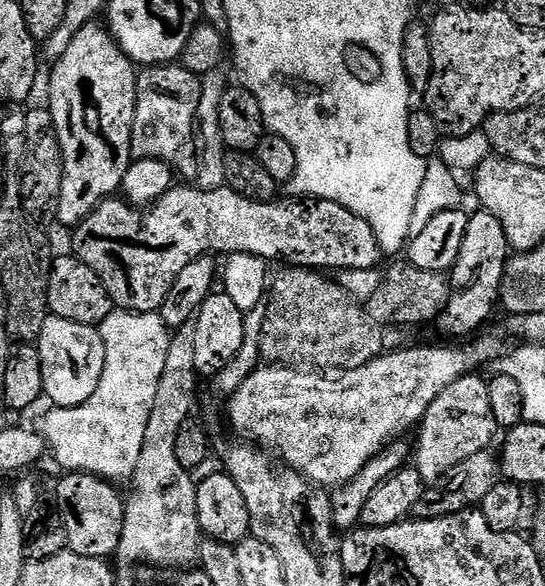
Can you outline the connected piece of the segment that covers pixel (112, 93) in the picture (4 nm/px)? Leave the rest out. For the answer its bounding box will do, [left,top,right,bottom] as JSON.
[50,23,138,227]

